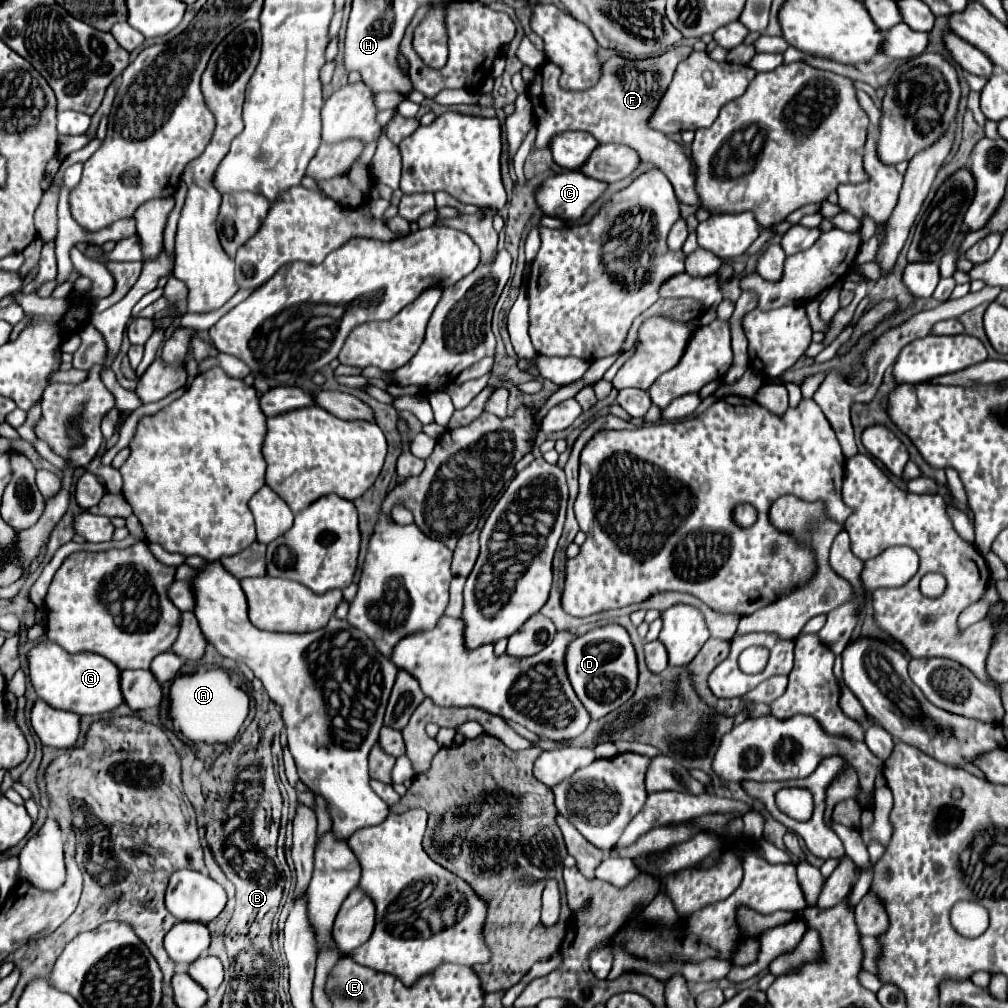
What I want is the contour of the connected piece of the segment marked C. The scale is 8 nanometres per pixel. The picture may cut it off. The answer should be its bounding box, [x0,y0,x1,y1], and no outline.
[537,171,607,221]

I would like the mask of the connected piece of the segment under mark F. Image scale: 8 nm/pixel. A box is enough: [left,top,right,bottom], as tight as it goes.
[529,45,699,205]

